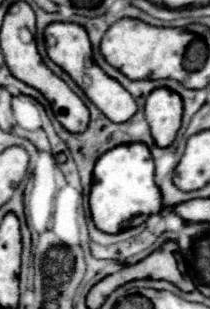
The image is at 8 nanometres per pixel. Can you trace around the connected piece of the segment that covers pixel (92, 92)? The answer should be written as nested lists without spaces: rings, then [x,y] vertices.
[[[52,22],[44,30],[44,34],[46,34],[48,56],[52,58],[52,62],[56,62],[62,70],[70,74],[70,78],[84,90],[84,94],[104,112],[104,116],[108,116],[112,122],[126,122],[136,114],[136,102],[130,96],[130,92],[122,88],[122,84],[118,84],[114,78],[106,76],[106,72],[102,72],[102,68],[94,64],[92,46],[84,26],[72,22]]]

